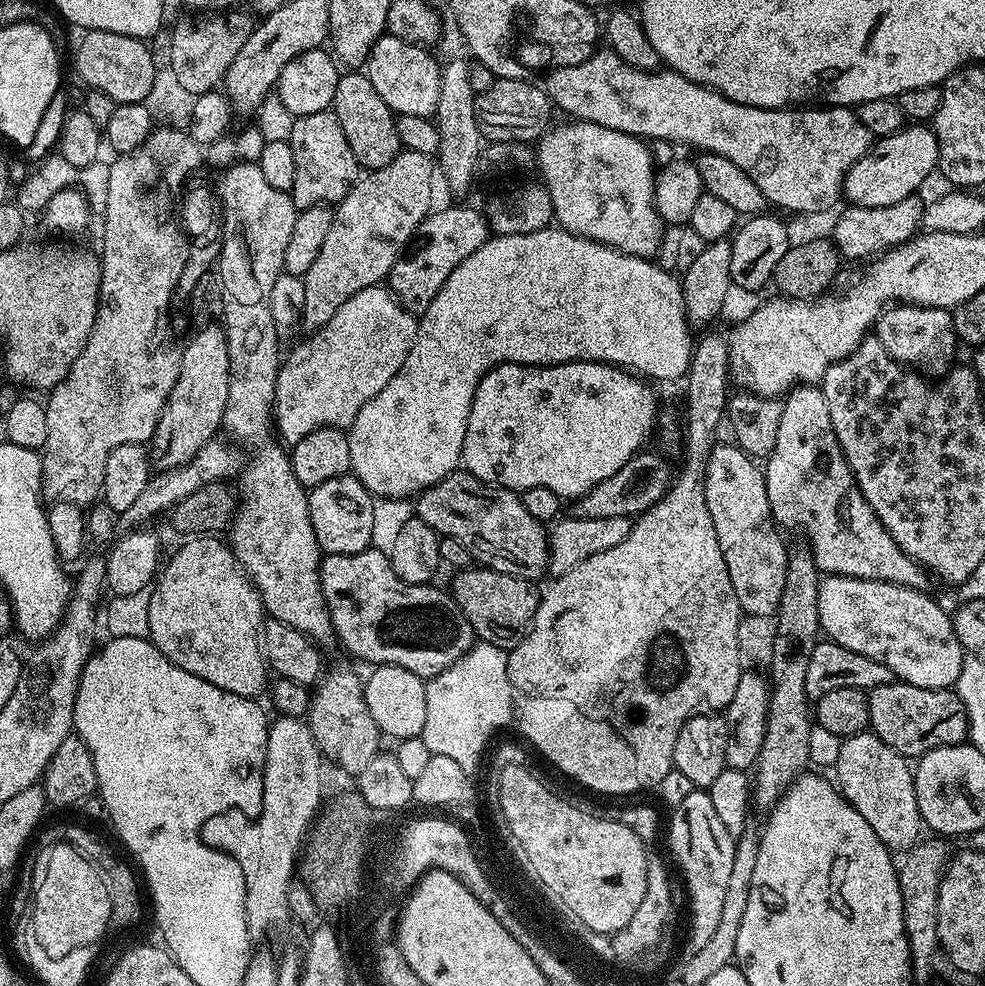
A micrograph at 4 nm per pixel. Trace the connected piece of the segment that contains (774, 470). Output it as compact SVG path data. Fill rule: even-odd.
M802 384L787 393L782 400L782 422L778 422L778 438L774 438L774 450L763 465L766 494L770 498L772 519L781 529L793 528L804 532L803 539L812 549L812 557L821 573L829 576L849 576L859 580L890 582L907 588L927 589L930 573L914 558L910 558L890 538L886 526L874 514L866 502L846 458L838 438L834 434L834 422L830 422L830 409L826 407L823 387Z

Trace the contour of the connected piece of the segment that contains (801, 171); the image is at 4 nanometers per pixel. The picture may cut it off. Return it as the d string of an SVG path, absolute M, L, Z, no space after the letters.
M597 50L593 52L592 57L581 64L567 64L561 68L553 67L552 73L545 80L542 80L542 87L548 94L549 100L557 109L560 108L565 112L565 117L572 120L585 120L586 122L594 122L598 126L606 126L610 130L622 130L622 134L630 134L638 136L645 142L654 140L669 140L673 146L680 144L689 144L690 147L696 148L697 153L709 152L710 154L722 154L722 158L730 158L730 162L734 162L734 166L739 166L744 173L754 181L754 186L758 186L758 190L762 190L762 194L768 200L769 205L777 204L780 208L785 208L788 212L824 212L837 199L841 199L844 191L844 176L850 170L850 166L854 166L854 162L858 162L858 158L862 158L872 147L874 138L866 130L866 126L862 126L862 122L858 122L855 111L848 106L789 106L786 108L755 108L754 106L746 106L734 102L730 98L726 98L721 92L714 91L713 88L707 88L701 84L695 84L687 80L682 74L671 70L649 70L647 68L635 68L626 62L622 62L622 58L618 58L618 54L611 50Z

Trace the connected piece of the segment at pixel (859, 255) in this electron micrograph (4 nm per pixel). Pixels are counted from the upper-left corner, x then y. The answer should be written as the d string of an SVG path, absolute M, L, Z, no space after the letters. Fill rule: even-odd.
M919 195L902 198L902 202L894 202L894 206L870 206L869 208L857 208L855 206L845 207L845 212L836 220L836 225L832 228L830 239L840 251L841 257L848 260L864 260L867 256L871 258L879 257L898 245L904 244L907 240L917 235L924 222L925 201Z

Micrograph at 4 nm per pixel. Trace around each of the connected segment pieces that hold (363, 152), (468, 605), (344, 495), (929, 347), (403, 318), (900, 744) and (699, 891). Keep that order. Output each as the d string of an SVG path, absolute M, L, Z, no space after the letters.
M348 70L341 75L330 110L338 118L342 134L346 134L346 142L350 142L350 150L354 150L354 158L360 163L361 169L386 166L401 152L396 129L397 113L392 112L386 102L382 102L378 90L374 90L374 82L370 82L363 71Z
M469 566L459 569L453 575L450 595L480 640L510 650L532 627L532 619L538 610L541 597L538 588L536 592L536 587L533 581L502 574L493 568Z
M354 475L330 478L322 486L308 492L310 506L310 526L314 528L314 538L318 538L321 553L337 556L338 554L358 554L373 547L372 535L376 532L376 504L372 493L362 486Z
M917 304L891 305L876 319L874 339L886 346L890 358L925 378L944 376L957 363L958 341L952 313L946 308L927 308Z
M387 287L358 290L354 298L346 298L326 326L308 334L289 356L287 353L283 357L272 403L274 428L279 439L291 446L319 428L351 428L354 418L358 418L358 410L362 410L362 406L366 406L366 402L402 370L402 362L406 362L406 354L410 354L410 346L414 346L417 323L417 317L411 316Z
M893 682L867 689L867 693L871 731L905 758L919 758L930 750L963 744L968 740L968 715L955 691Z
M693 790L686 794L686 798L671 809L670 815L672 821L668 824L668 844L688 887L688 944L692 952L697 952L714 935L721 918L736 842L730 830L726 830L718 819L714 802L710 802L707 791Z

